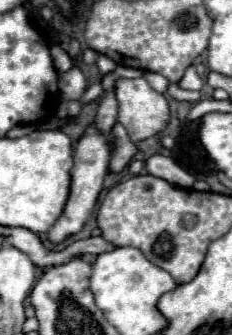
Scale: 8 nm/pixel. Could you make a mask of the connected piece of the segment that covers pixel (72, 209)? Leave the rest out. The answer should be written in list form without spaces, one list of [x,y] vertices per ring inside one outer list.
[[[93,126],[87,128],[87,132],[83,134],[83,138],[79,140],[77,148],[75,148],[75,156],[73,156],[73,168],[71,168],[71,190],[69,190],[69,198],[67,198],[67,204],[65,204],[65,210],[63,214],[59,216],[59,220],[49,228],[47,232],[47,240],[53,242],[53,244],[61,244],[67,236],[71,234],[77,234],[87,218],[91,216],[93,208],[95,208],[95,202],[99,198],[99,192],[103,188],[103,180],[105,180],[105,174],[109,170],[109,160],[111,160],[111,150],[107,148],[107,138],[103,134],[99,134]]]

